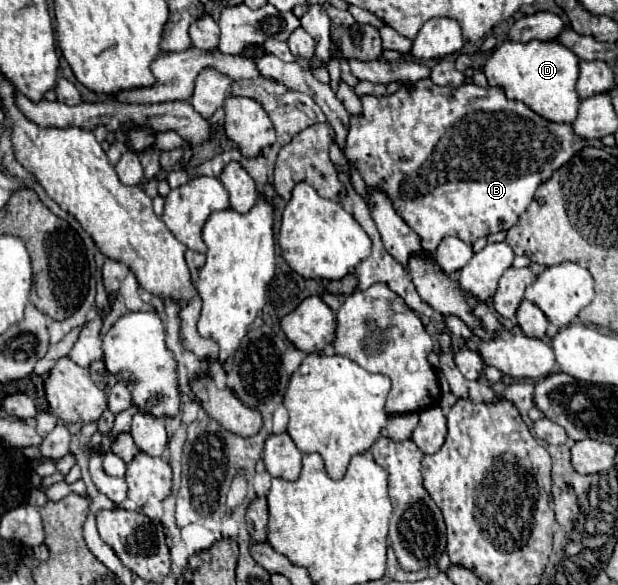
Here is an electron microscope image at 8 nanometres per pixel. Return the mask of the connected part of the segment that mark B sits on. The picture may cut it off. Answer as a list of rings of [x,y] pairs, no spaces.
[[[427,78],[427,80],[417,82],[417,86],[413,86],[413,88],[401,86],[395,94],[389,94],[389,96],[381,96],[381,98],[363,96],[361,102],[363,102],[363,114],[361,116],[351,116],[351,128],[349,128],[349,134],[347,134],[345,156],[359,170],[359,174],[363,176],[363,180],[369,186],[375,186],[379,190],[383,188],[389,194],[393,206],[397,208],[401,218],[409,224],[409,228],[413,232],[417,232],[417,236],[421,238],[421,246],[431,254],[435,252],[435,248],[437,248],[437,244],[441,242],[443,236],[457,236],[457,238],[461,238],[469,244],[473,244],[477,238],[489,236],[493,232],[501,232],[501,230],[507,232],[517,222],[517,218],[525,212],[529,202],[533,200],[533,194],[535,194],[537,186],[541,182],[549,180],[551,174],[557,168],[561,168],[565,162],[569,162],[569,158],[577,150],[583,148],[583,138],[579,138],[571,130],[571,124],[557,124],[557,122],[549,122],[549,120],[541,118],[539,114],[529,110],[523,102],[507,100],[501,88],[481,88],[481,86],[475,86],[475,84],[463,84],[459,88],[449,88],[449,86],[441,88],[441,86],[433,84]]]

